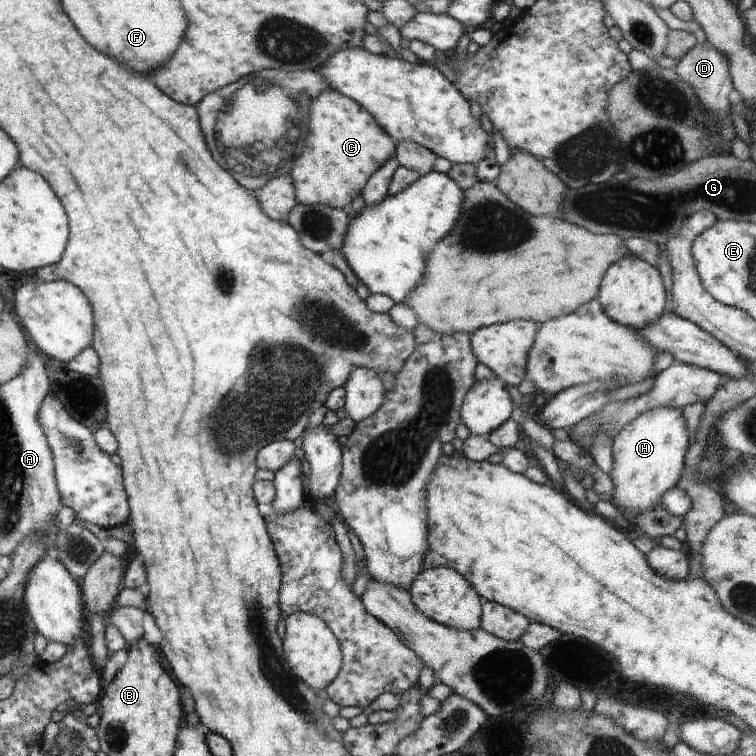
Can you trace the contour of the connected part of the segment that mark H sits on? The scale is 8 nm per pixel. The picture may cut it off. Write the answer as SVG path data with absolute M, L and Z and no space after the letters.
M656 408L620 429L611 443L615 464L609 476L615 490L611 495L614 506L627 522L632 522L629 520L631 518L636 520L640 512L656 510L662 504L662 496L677 487L689 446L686 420L679 408Z

